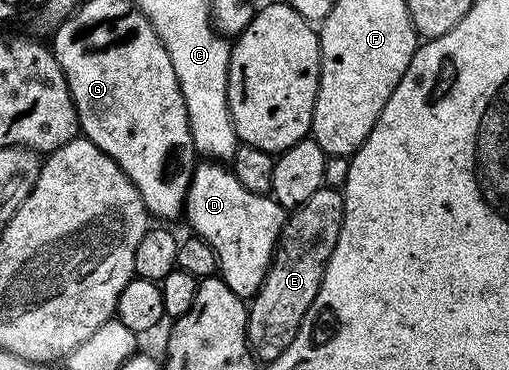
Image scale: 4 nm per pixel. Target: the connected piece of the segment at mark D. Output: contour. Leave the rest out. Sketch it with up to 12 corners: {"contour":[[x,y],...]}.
{"contour":[[194,165],[185,217],[233,294],[258,292],[288,215]]}

